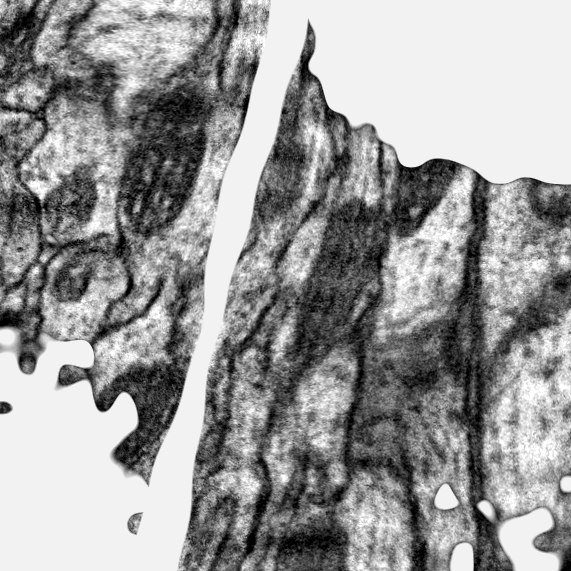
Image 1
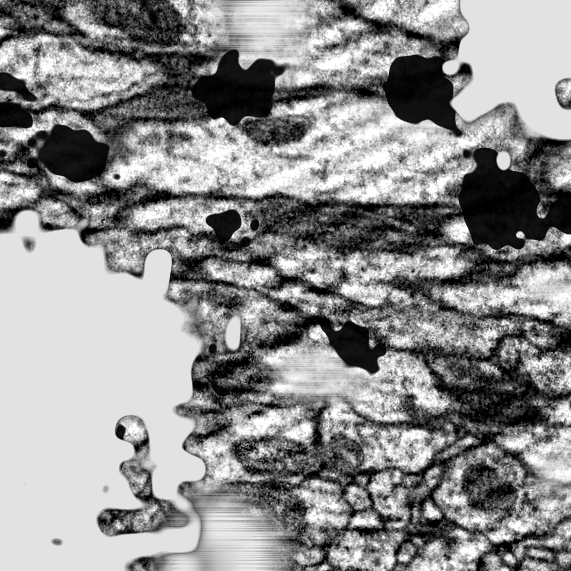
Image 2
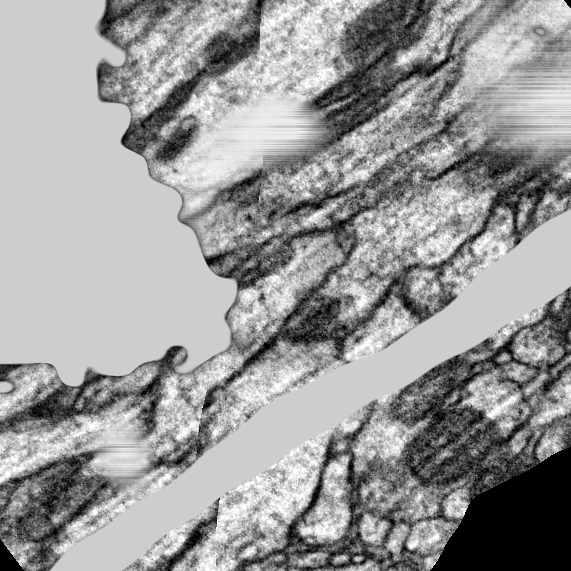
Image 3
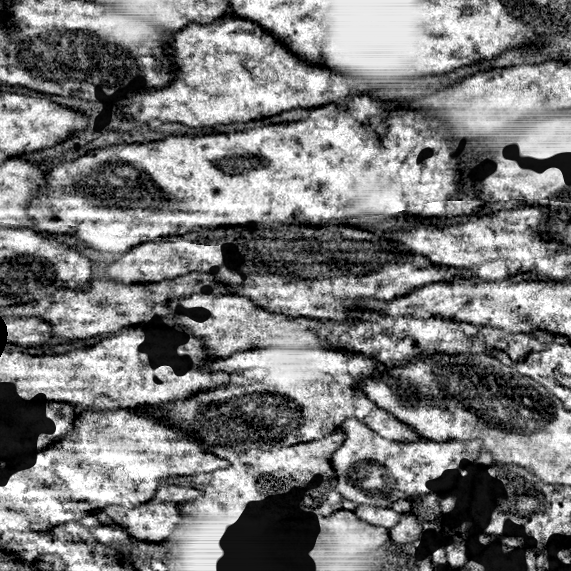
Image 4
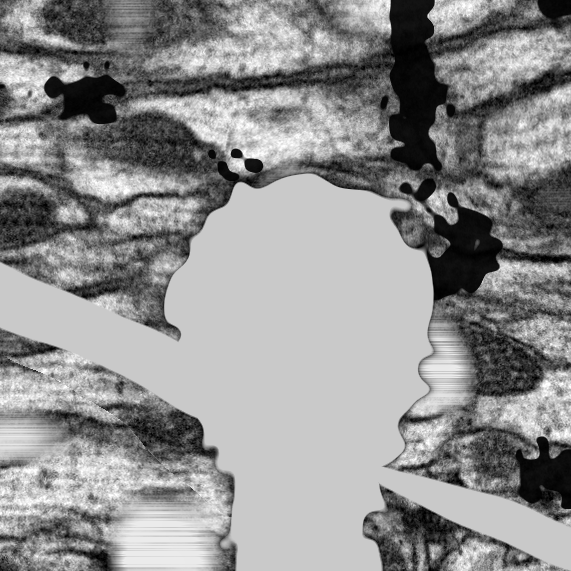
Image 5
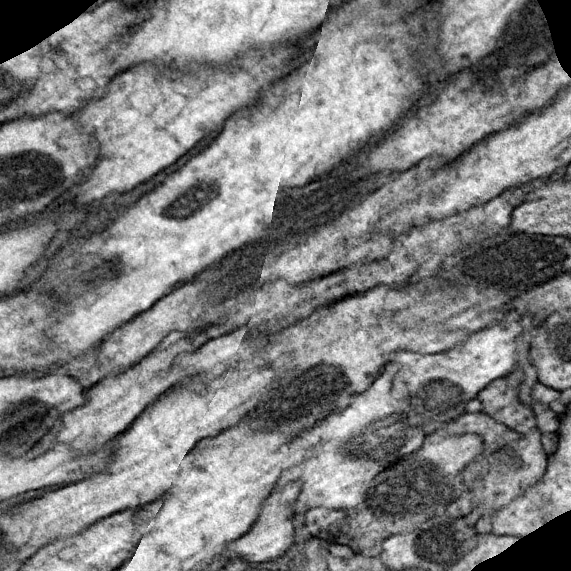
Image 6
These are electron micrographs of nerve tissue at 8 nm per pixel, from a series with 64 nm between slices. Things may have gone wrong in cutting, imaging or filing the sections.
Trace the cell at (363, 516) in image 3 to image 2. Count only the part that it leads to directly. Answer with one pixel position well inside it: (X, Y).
(150, 516)

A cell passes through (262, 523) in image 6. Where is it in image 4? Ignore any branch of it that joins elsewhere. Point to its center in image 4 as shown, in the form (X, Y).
(155, 522)

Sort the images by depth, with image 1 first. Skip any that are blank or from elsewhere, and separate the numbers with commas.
1, 5, 4, 6, 2, 3

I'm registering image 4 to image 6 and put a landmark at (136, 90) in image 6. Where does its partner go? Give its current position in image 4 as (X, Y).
(248, 42)

